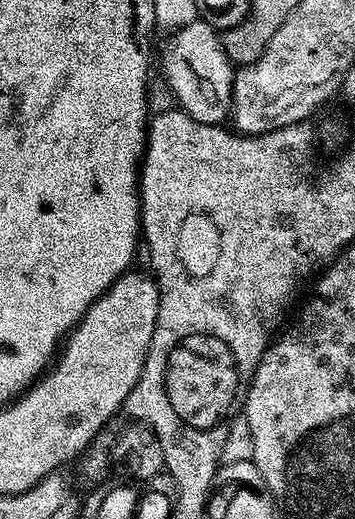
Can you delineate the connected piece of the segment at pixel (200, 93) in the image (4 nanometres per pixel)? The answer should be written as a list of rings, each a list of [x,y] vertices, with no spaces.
[[[202,20],[191,21],[186,27],[175,30],[171,34],[172,37],[168,41],[168,50],[164,53],[164,58],[159,58],[158,65],[164,68],[163,80],[172,95],[175,104],[184,112],[189,113],[194,119],[198,119],[198,123],[206,123],[207,125],[220,125],[227,122],[230,117],[232,108],[232,79],[234,76],[234,66],[229,61],[228,56],[224,53],[224,43],[221,34],[212,26]]]

